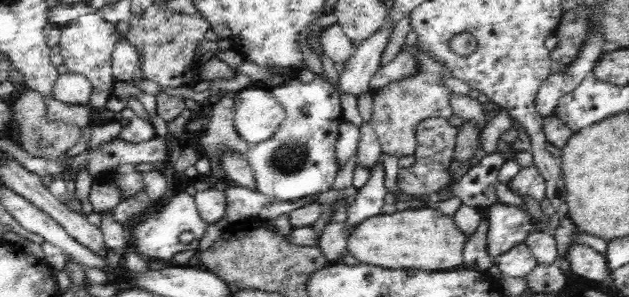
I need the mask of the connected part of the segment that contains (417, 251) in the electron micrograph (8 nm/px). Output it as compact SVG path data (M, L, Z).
M428 205L367 218L352 230L346 250L360 263L385 269L447 271L463 266L467 239L464 231L455 224L453 215L444 215Z

